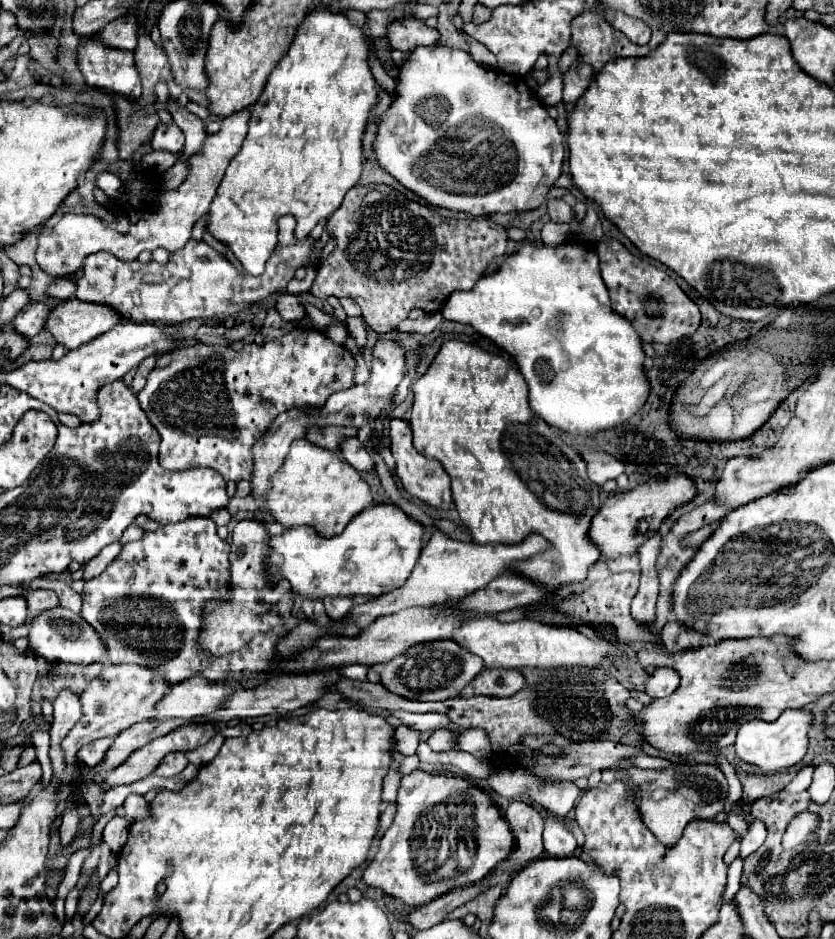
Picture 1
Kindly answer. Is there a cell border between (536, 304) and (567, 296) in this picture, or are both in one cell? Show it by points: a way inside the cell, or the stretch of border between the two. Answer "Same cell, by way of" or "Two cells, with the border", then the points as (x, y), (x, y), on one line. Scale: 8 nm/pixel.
Same cell, by way of (549, 303)

